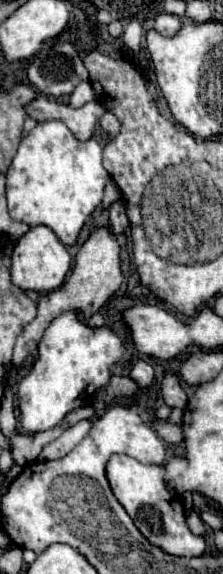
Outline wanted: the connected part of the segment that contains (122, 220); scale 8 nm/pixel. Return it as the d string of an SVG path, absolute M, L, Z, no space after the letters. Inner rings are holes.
M117 201L109 207L107 227L109 227L109 231L113 231L113 235L119 235L129 227L129 221L125 217L125 203L123 201Z

